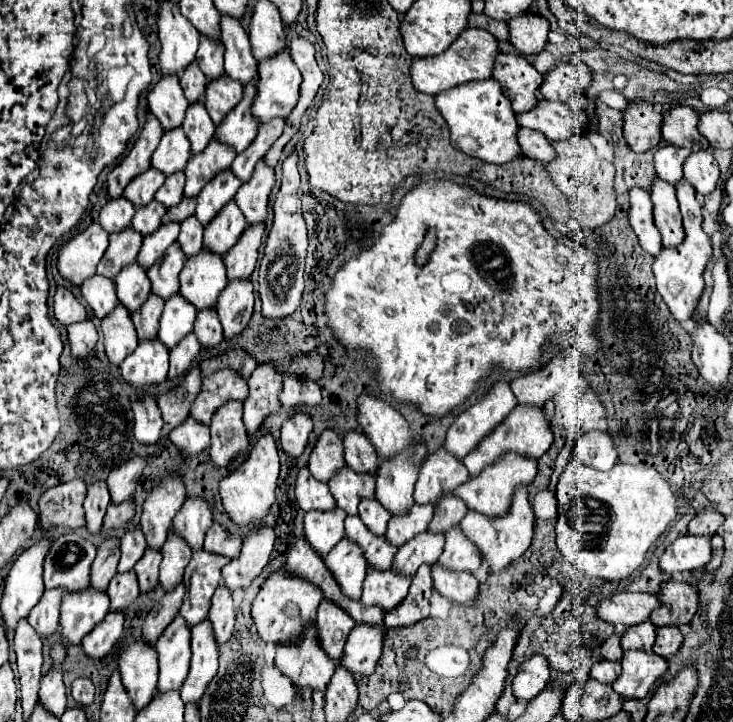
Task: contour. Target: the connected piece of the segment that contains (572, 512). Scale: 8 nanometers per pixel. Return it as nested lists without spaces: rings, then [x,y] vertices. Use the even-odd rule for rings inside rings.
[[[571,458],[557,484],[557,502],[559,552],[583,576],[609,582],[629,578],[645,562],[649,548],[677,522],[677,500],[669,482],[647,466],[619,462],[613,470],[599,472]]]

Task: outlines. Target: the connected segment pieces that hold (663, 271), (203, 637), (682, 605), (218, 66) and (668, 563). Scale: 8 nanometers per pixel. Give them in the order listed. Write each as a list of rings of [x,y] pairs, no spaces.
[[[681,180],[675,188],[677,188],[679,204],[681,204],[681,214],[683,214],[685,240],[677,248],[663,248],[661,250],[661,254],[653,262],[653,274],[657,280],[657,290],[663,296],[665,304],[669,306],[671,314],[675,316],[675,320],[685,322],[695,314],[697,304],[703,296],[703,290],[705,290],[703,272],[705,272],[707,264],[713,260],[713,250],[711,250],[711,238],[703,232],[703,226],[701,226],[703,206],[697,200],[695,188],[687,180]]]
[[[209,620],[191,628],[191,670],[181,688],[181,700],[185,704],[199,704],[205,688],[217,674],[217,644]]]
[[[667,580],[661,586],[661,602],[671,612],[671,624],[689,624],[699,606],[699,590],[689,582]]]
[[[201,36],[201,44],[197,50],[197,64],[199,64],[201,72],[207,76],[207,80],[221,78],[225,74],[221,44],[213,44],[211,40]]]
[[[685,534],[665,548],[659,566],[663,572],[675,576],[681,572],[705,568],[709,560],[711,560],[711,540],[705,536]]]

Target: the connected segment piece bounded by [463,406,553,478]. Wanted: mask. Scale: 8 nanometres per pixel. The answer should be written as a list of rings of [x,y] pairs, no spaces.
[[[517,406],[513,410],[513,414],[495,430],[491,432],[491,436],[487,436],[479,448],[475,448],[469,456],[465,456],[465,468],[469,470],[469,476],[479,476],[487,466],[495,464],[503,454],[517,454],[517,456],[525,456],[525,458],[533,458],[539,460],[539,456],[543,456],[549,446],[553,442],[553,432],[545,420],[545,412],[543,408],[527,408],[527,406]]]

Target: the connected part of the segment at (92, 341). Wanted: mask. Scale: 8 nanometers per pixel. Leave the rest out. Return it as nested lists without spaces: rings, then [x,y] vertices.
[[[91,320],[71,324],[67,328],[67,340],[69,340],[69,348],[71,348],[71,358],[85,360],[91,356],[95,344],[97,344],[97,330]]]

